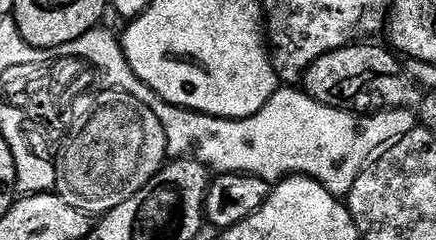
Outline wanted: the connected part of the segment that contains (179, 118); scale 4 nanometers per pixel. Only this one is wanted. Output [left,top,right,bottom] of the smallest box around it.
[58,28,417,196]

